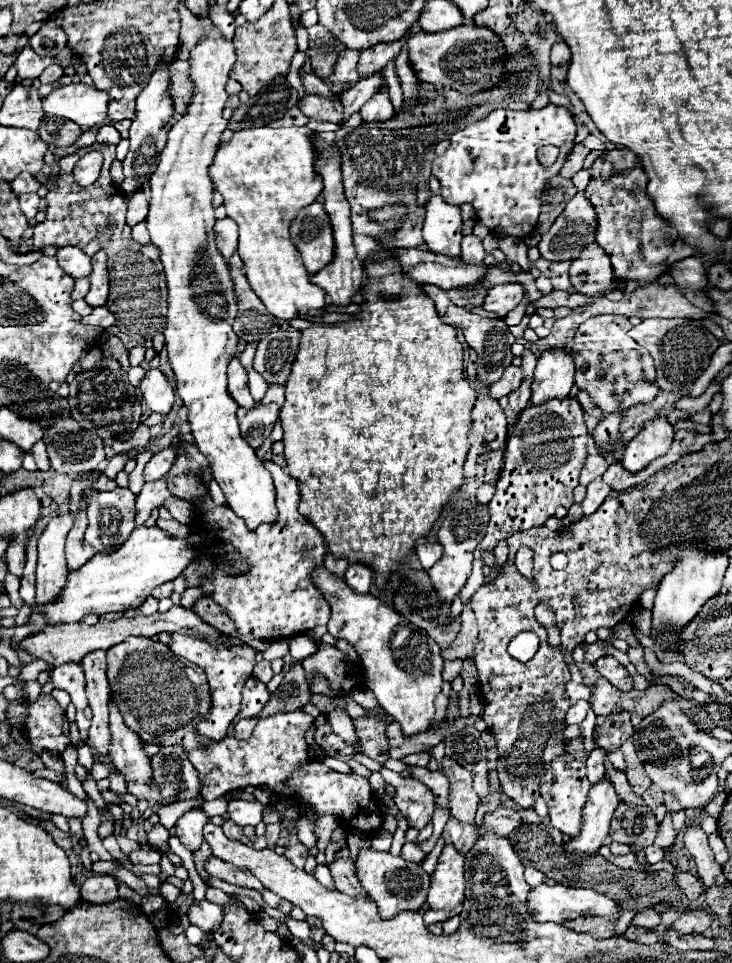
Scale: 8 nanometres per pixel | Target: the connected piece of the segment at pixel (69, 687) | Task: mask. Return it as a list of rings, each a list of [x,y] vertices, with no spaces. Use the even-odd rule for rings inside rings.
[[[68,662],[68,664],[56,666],[50,672],[50,680],[52,680],[54,688],[62,688],[70,694],[72,704],[76,706],[76,724],[80,726],[80,738],[86,742],[92,710],[86,700],[86,678],[84,678],[82,664]]]

